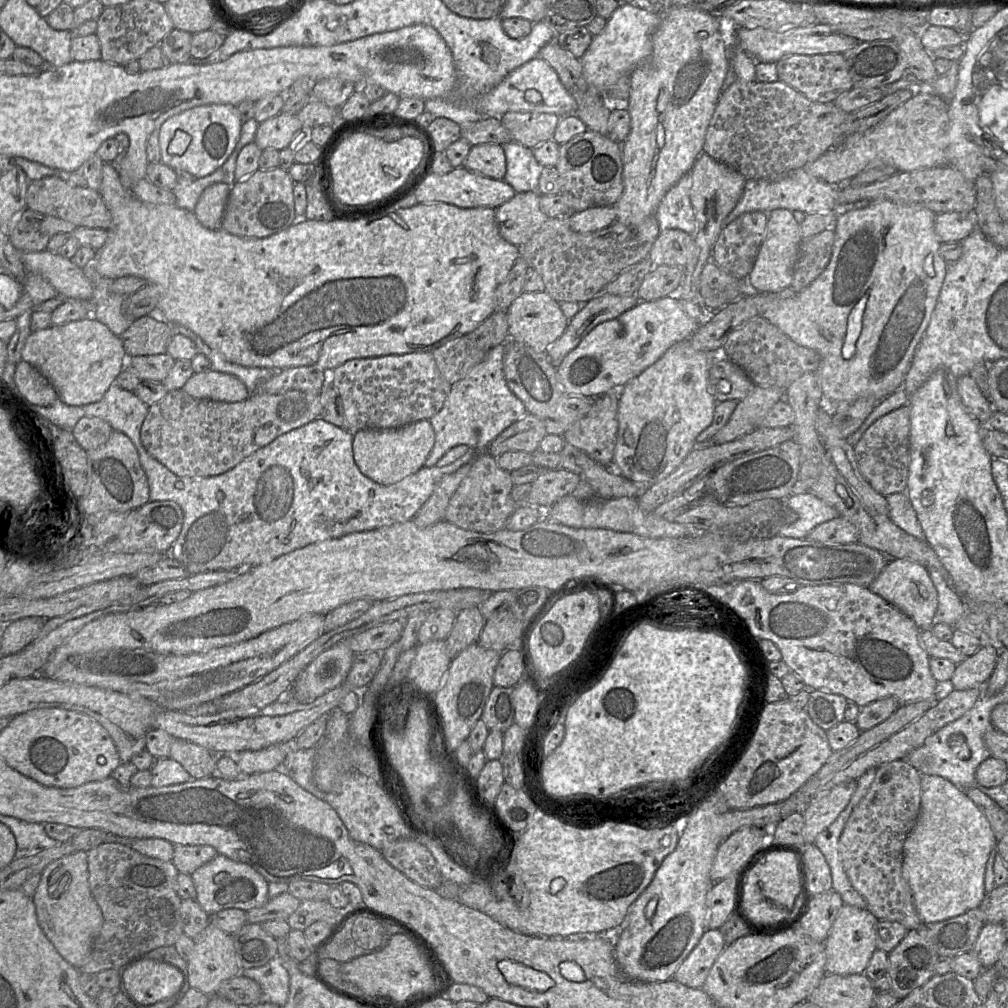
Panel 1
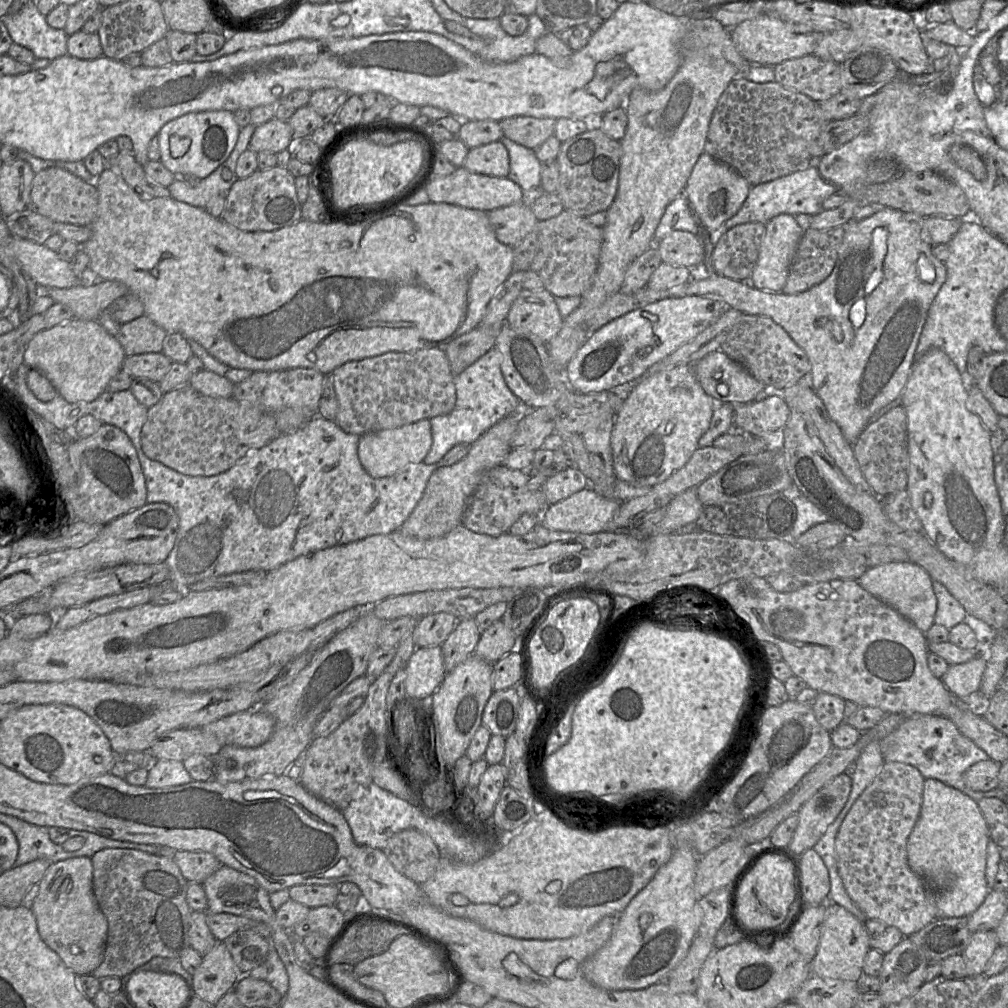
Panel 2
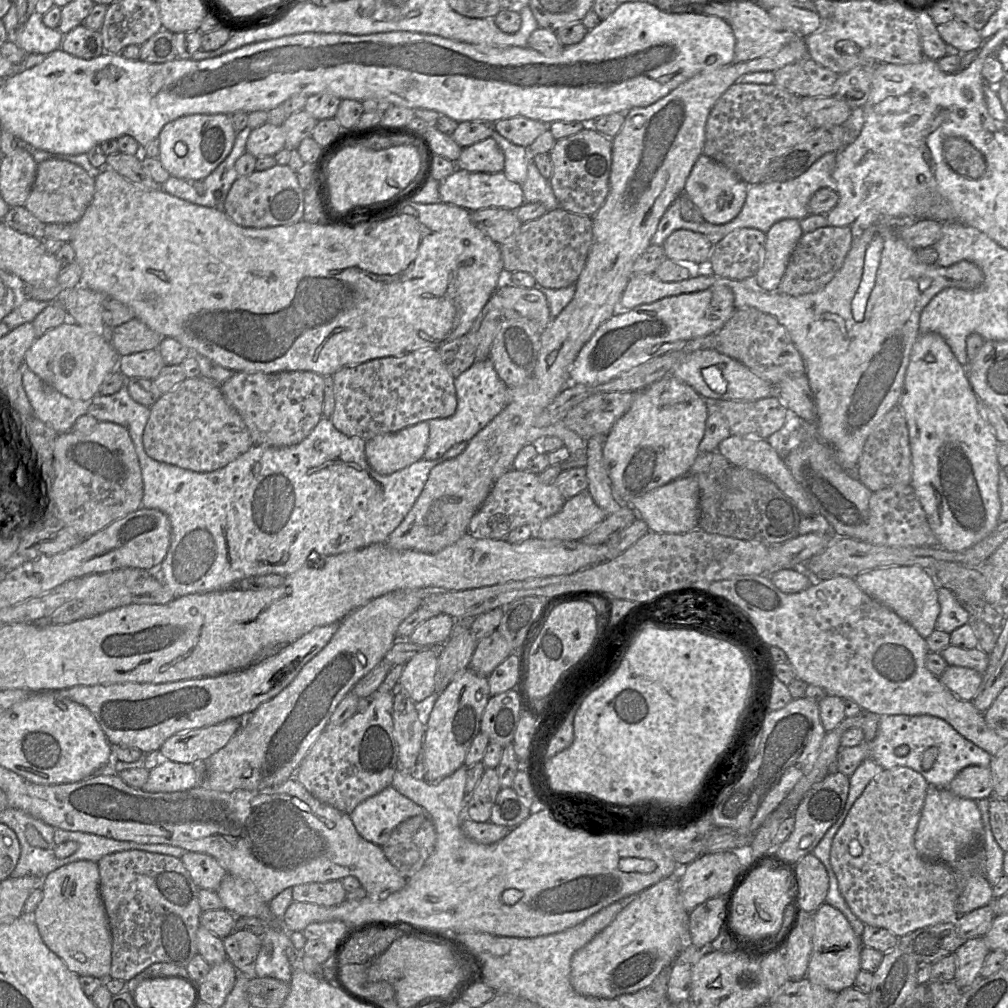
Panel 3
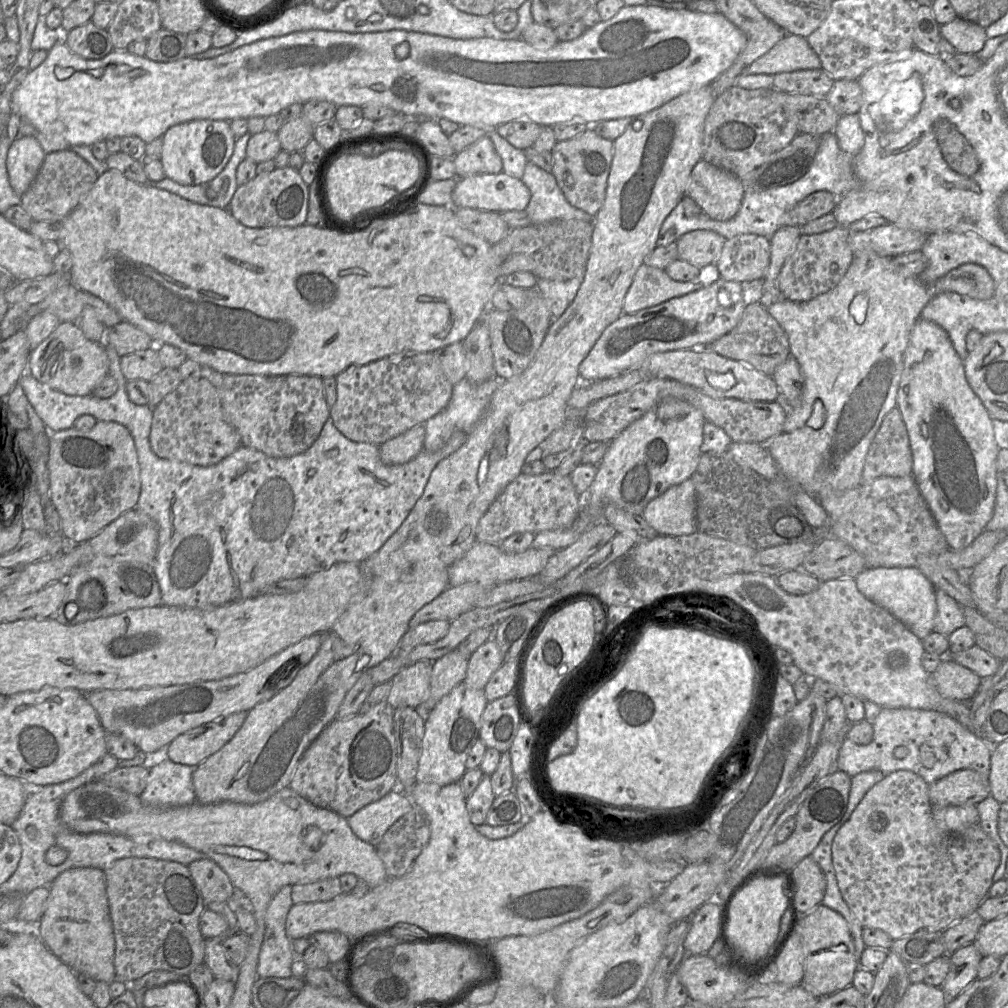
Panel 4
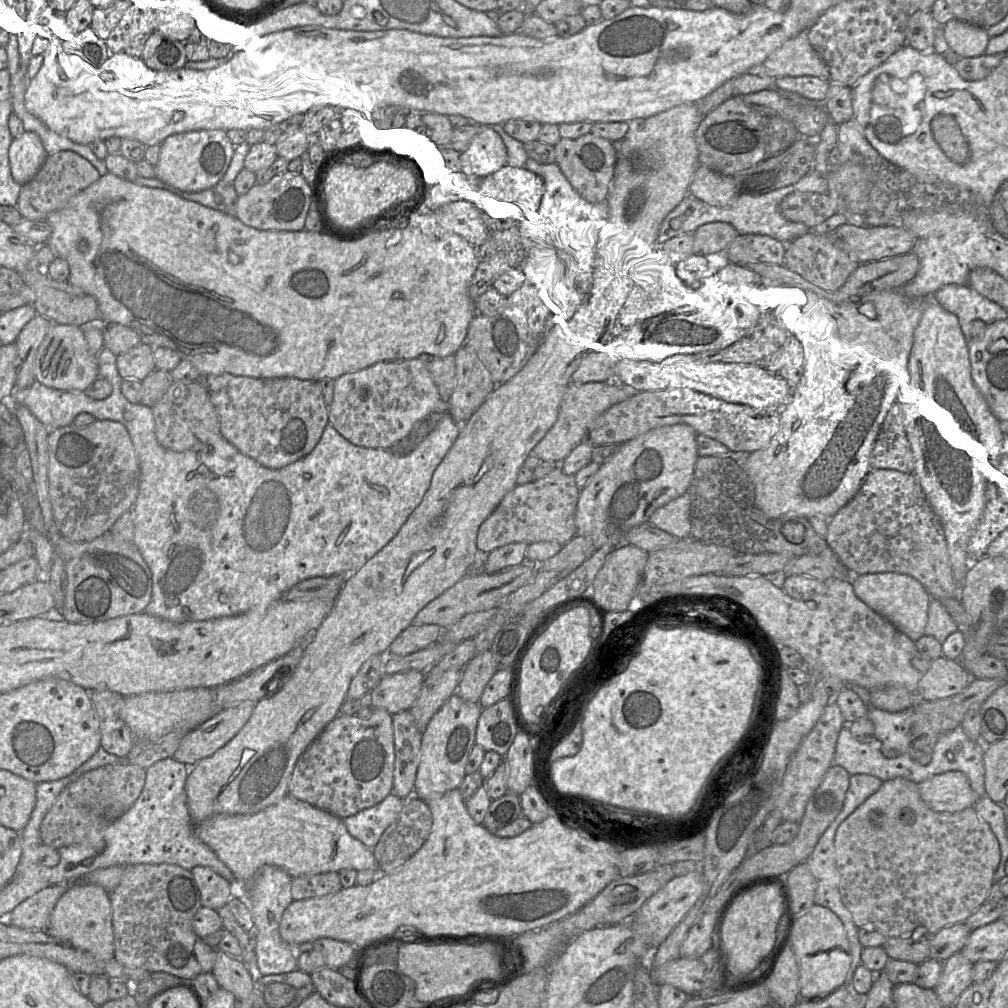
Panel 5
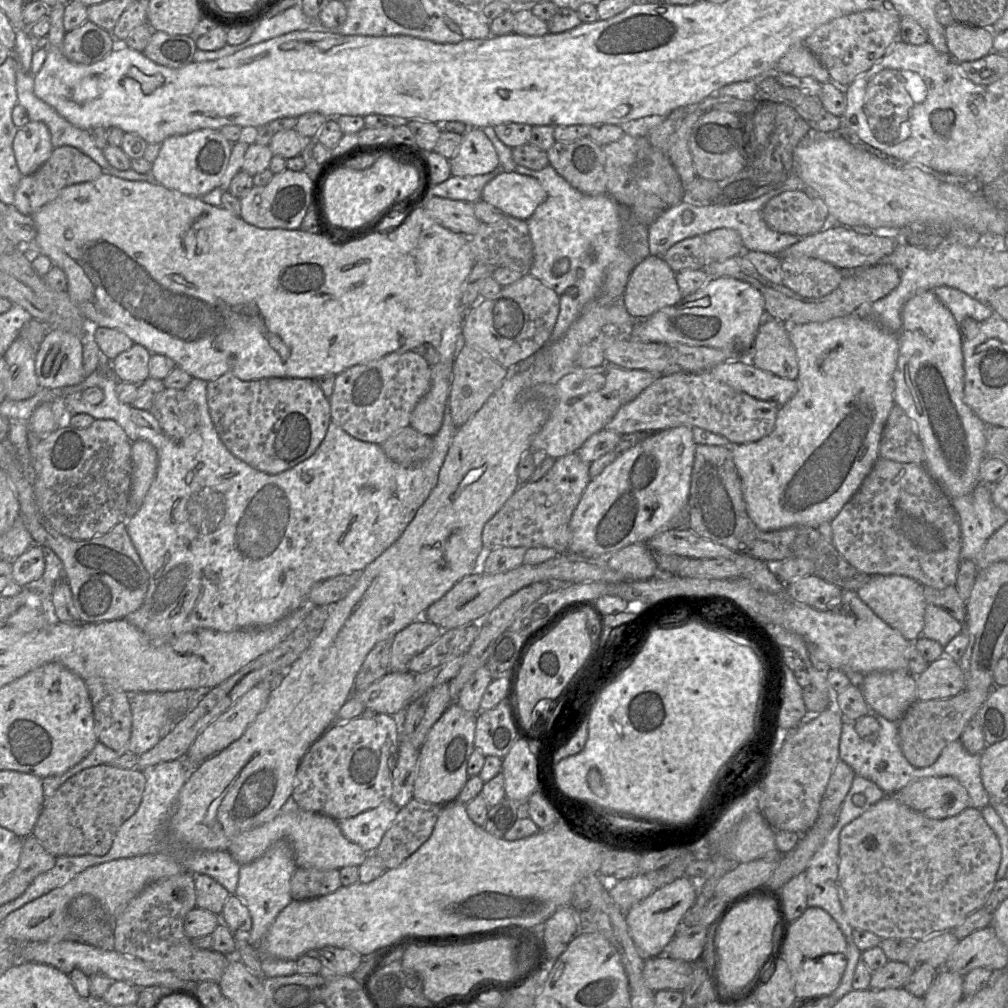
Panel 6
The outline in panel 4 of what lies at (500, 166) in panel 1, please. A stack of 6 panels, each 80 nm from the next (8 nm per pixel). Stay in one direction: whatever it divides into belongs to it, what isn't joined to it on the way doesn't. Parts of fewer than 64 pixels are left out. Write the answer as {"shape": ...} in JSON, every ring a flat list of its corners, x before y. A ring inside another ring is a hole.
{"shape":[[485,135,453,157,456,177,497,174,502,172,502,159,491,139]]}

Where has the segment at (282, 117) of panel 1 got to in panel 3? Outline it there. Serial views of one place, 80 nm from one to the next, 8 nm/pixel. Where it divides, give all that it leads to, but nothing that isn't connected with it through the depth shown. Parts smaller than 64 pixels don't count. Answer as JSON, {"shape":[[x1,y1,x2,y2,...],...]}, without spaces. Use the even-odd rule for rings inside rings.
{"shape":[[265,123,253,129,246,143,246,152,255,158,274,156,286,146,282,126]]}

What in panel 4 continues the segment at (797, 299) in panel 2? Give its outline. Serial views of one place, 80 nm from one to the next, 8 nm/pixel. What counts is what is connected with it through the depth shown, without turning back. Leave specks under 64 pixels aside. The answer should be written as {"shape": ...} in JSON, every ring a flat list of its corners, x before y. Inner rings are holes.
{"shape":[[863,250,854,253,847,272,830,291,808,301,782,298,767,306,768,312,785,331,791,356,797,360,804,376,799,405,787,409,782,429,764,444,787,481,812,495,833,495,860,486,869,446,884,417,897,406,910,333,925,305,943,292,987,300,994,295,995,285,988,271,974,263,962,264,933,283,924,283,918,277,900,275,893,265,893,258],[642,263,625,294,623,313,636,313,704,286,705,283,700,280,688,282,672,280,665,270]]}

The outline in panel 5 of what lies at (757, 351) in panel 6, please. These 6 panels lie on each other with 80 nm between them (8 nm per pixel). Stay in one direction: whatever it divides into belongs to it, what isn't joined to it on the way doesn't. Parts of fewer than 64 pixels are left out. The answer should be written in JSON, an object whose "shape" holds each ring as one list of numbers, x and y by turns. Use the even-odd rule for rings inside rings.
{"shape":[[788,338,786,343,767,357,764,368,777,378,784,380,791,391,800,379,802,351,798,342]]}

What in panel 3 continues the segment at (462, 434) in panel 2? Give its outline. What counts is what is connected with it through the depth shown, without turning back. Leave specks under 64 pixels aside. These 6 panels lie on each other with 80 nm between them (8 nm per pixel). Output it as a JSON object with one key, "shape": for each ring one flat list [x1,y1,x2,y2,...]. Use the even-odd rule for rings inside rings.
{"shape":[[490,358,475,361,466,371,454,380,457,408,453,415,446,418,435,418,428,422,429,441,423,458,435,460,440,458,453,445,469,442,509,401,509,388,498,376]]}

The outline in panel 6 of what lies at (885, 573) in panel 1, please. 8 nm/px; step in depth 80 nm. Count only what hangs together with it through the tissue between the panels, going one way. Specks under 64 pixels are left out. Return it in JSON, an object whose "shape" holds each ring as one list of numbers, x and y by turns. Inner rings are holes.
{"shape":[[874,575,856,593,873,613,899,632,907,641,914,643,921,638,927,603,920,583,906,576]]}

